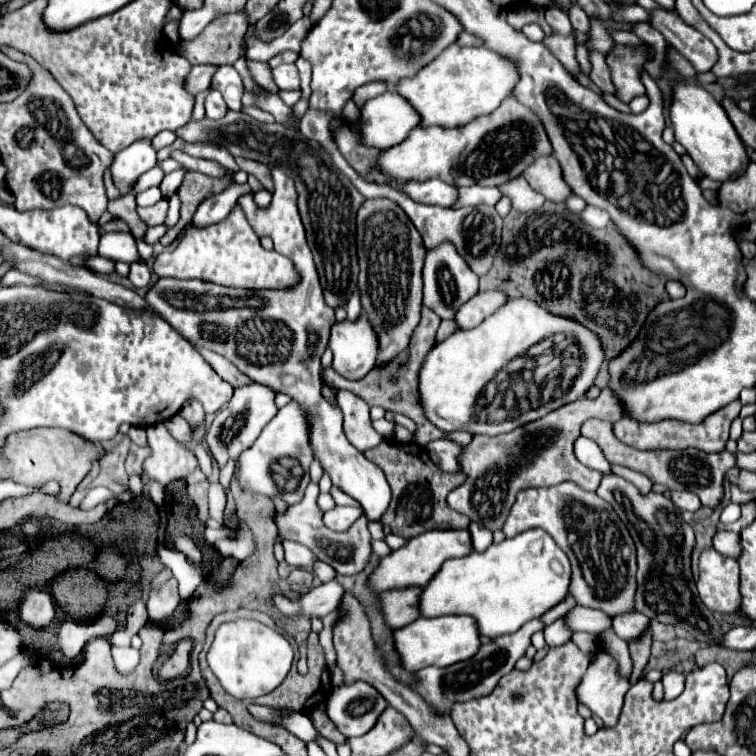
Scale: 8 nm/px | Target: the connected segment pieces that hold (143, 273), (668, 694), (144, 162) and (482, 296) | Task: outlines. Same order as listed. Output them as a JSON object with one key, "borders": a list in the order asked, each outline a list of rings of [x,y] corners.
{"borders":[[[[131,263],[131,271],[129,271],[129,279],[135,285],[135,289],[143,289],[149,287],[151,283],[151,271],[147,265],[141,263]]],[[[675,671],[665,673],[661,681],[663,681],[663,687],[665,687],[665,699],[675,699],[685,689],[685,675],[683,673],[675,673]]],[[[139,139],[127,149],[119,151],[115,155],[115,161],[111,165],[113,183],[121,193],[131,191],[131,185],[141,177],[141,173],[149,171],[157,163],[155,149],[151,139]]],[[[489,289],[489,291],[477,293],[475,297],[471,297],[471,299],[457,311],[455,321],[457,321],[459,329],[473,329],[473,327],[477,327],[485,317],[493,315],[505,301],[507,301],[507,293],[505,293],[505,291]]]]}

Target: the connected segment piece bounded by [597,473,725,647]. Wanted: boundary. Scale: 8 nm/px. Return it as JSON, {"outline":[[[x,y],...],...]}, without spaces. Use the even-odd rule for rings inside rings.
{"outline":[[[607,473],[601,479],[601,485],[597,487],[597,495],[609,505],[613,505],[615,513],[625,521],[635,547],[637,547],[637,595],[635,595],[635,611],[647,615],[649,619],[657,619],[661,623],[677,625],[681,621],[687,621],[689,633],[707,645],[721,647],[725,633],[721,631],[719,621],[713,617],[701,601],[695,599],[695,581],[691,573],[691,553],[695,547],[695,533],[689,527],[689,523],[683,521],[681,511],[669,501],[663,493],[649,491],[647,495],[641,495],[639,489],[625,481],[623,477],[615,473]],[[663,529],[677,529],[665,533]],[[691,579],[691,589],[689,589]]]}

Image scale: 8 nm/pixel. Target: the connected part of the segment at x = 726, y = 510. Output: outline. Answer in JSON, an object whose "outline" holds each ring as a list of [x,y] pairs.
{"outline":[[[731,502],[723,508],[720,515],[720,521],[724,524],[731,524],[738,520],[741,516],[741,506]]]}

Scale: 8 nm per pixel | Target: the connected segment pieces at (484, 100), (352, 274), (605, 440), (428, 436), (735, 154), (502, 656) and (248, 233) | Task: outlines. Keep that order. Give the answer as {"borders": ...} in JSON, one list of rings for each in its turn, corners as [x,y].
{"borders":[[[[453,43],[441,53],[441,57],[421,69],[417,77],[401,81],[401,85],[397,85],[397,93],[421,113],[421,127],[461,127],[479,115],[493,113],[501,101],[513,93],[517,81],[519,71],[515,61],[509,61],[485,47],[459,47]]],[[[229,111],[225,119],[201,119],[189,121],[175,131],[185,141],[211,141],[223,145],[233,157],[247,157],[269,167],[277,165],[285,175],[293,177],[299,193],[299,213],[307,231],[307,243],[313,253],[325,301],[331,307],[347,303],[347,297],[357,285],[359,265],[355,249],[355,215],[365,197],[351,185],[351,181],[331,163],[331,157],[319,147],[319,143],[305,139],[301,133],[291,131],[279,123],[259,123],[239,111]]],[[[589,419],[581,427],[581,435],[593,439],[601,447],[601,451],[603,451],[603,455],[605,455],[605,459],[609,463],[619,463],[619,465],[631,467],[635,471],[641,471],[657,485],[665,485],[665,487],[677,489],[677,491],[691,491],[691,493],[695,493],[701,499],[703,507],[711,507],[711,509],[717,509],[721,505],[725,473],[731,467],[735,467],[735,455],[731,455],[729,451],[719,451],[719,453],[705,453],[705,451],[699,451],[699,449],[639,451],[635,447],[629,447],[629,445],[621,443],[615,437],[611,421]]],[[[427,307],[421,309],[421,321],[417,325],[417,329],[413,331],[411,335],[411,341],[409,341],[409,347],[405,351],[401,351],[395,359],[391,359],[389,363],[385,365],[375,365],[375,369],[371,369],[363,379],[359,381],[349,381],[345,377],[341,377],[339,373],[335,373],[331,367],[329,369],[323,369],[321,371],[321,379],[325,385],[333,387],[333,389],[347,389],[355,395],[359,395],[361,399],[365,399],[369,405],[379,405],[387,411],[393,411],[393,413],[401,413],[409,419],[413,419],[417,425],[419,425],[419,431],[415,433],[415,441],[419,441],[421,445],[427,445],[429,441],[433,439],[449,439],[461,447],[469,445],[473,435],[471,433],[465,433],[465,431],[453,431],[453,433],[443,433],[441,429],[437,429],[433,423],[429,423],[429,419],[425,417],[421,405],[419,405],[419,393],[417,393],[417,377],[419,377],[419,369],[425,361],[425,355],[435,347],[435,333],[439,329],[439,323],[441,319]]],[[[673,83],[673,97],[669,107],[669,119],[675,131],[675,141],[687,149],[687,155],[695,161],[695,165],[703,171],[705,177],[713,181],[725,181],[741,175],[743,167],[747,165],[745,147],[737,137],[731,121],[727,119],[725,109],[721,103],[705,91],[701,85],[695,83]]],[[[533,619],[533,621],[525,623],[519,631],[501,635],[493,643],[481,645],[479,653],[475,657],[471,657],[469,661],[461,661],[461,663],[455,663],[449,667],[425,667],[417,673],[415,691],[421,693],[439,713],[449,715],[453,701],[469,701],[473,697],[489,695],[495,689],[497,681],[515,667],[515,661],[519,657],[523,657],[525,649],[531,645],[531,635],[535,631],[543,631],[541,619]]],[[[239,203],[231,209],[225,221],[207,227],[189,225],[173,251],[165,251],[155,257],[153,271],[159,277],[199,279],[241,289],[293,289],[301,281],[289,257],[277,251],[265,251],[261,247],[259,237],[249,225]]]]}

